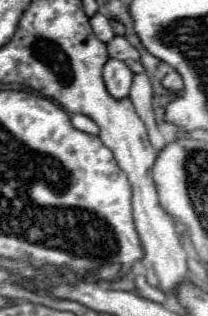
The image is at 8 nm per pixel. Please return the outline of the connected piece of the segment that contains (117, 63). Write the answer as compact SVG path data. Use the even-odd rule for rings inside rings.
M111 58L111 60L107 60L107 64L103 68L103 80L105 80L105 86L111 96L123 98L129 94L133 72L125 62Z

